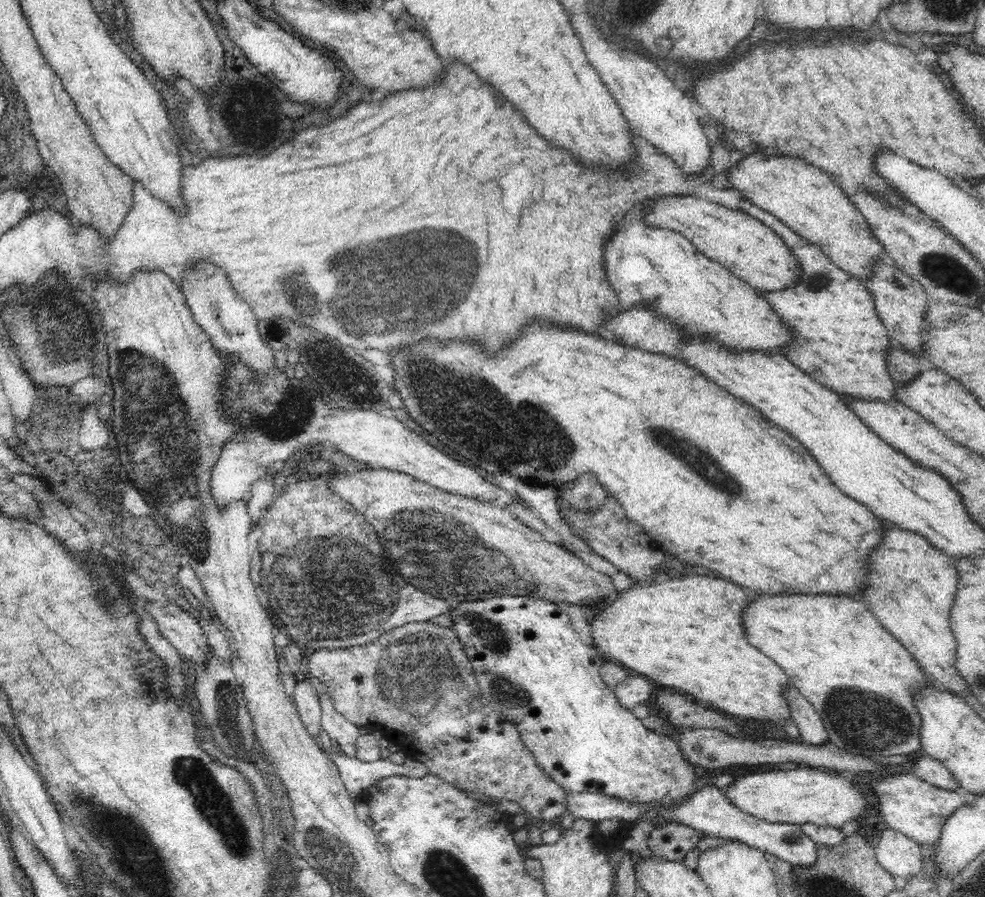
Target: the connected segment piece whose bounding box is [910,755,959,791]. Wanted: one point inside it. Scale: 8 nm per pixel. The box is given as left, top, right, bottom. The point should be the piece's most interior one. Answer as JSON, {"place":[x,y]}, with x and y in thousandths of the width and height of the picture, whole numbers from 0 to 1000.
{"place":[939,855]}

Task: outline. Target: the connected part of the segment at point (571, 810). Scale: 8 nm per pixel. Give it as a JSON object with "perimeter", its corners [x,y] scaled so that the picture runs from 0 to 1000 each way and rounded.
{"perimeter":[[[577,884],[577,915],[595,914],[628,914],[641,919],[656,907],[658,897],[640,895],[634,891],[607,884]]]}

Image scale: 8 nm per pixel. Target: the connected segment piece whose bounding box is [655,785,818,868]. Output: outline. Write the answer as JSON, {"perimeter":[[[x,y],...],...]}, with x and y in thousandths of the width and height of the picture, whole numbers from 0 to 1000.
{"perimeter":[[[717,875],[713,877],[712,881],[707,882],[699,891],[688,899],[674,900],[674,897],[668,895],[665,903],[671,907],[671,912],[681,914],[682,918],[694,919],[721,932],[746,935],[769,945],[775,951],[781,950],[803,964],[820,968],[829,958],[830,942],[812,925],[812,920],[782,918],[757,907],[738,892],[727,876]]]}

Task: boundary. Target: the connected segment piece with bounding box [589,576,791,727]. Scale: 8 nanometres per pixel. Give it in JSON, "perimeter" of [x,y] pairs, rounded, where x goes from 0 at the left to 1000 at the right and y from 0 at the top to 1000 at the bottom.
{"perimeter":[[[690,642],[690,644],[678,644],[672,649],[662,649],[662,651],[652,651],[652,648],[642,651],[640,658],[634,658],[625,662],[625,667],[621,671],[616,671],[607,680],[601,690],[598,691],[600,709],[602,718],[617,738],[624,738],[639,745],[645,751],[651,751],[663,759],[667,765],[684,765],[686,769],[695,771],[696,776],[704,778],[707,783],[714,784],[726,789],[735,796],[741,798],[753,798],[755,802],[762,803],[782,803],[782,805],[790,805],[791,810],[803,800],[803,792],[800,784],[795,777],[795,769],[802,764],[801,756],[776,729],[772,729],[769,722],[763,722],[757,713],[755,700],[753,700],[753,680],[757,678],[757,673],[761,673],[761,667],[755,662],[755,656],[749,656],[747,651],[739,649],[739,647],[729,647],[729,644],[719,644],[719,642]]]}

